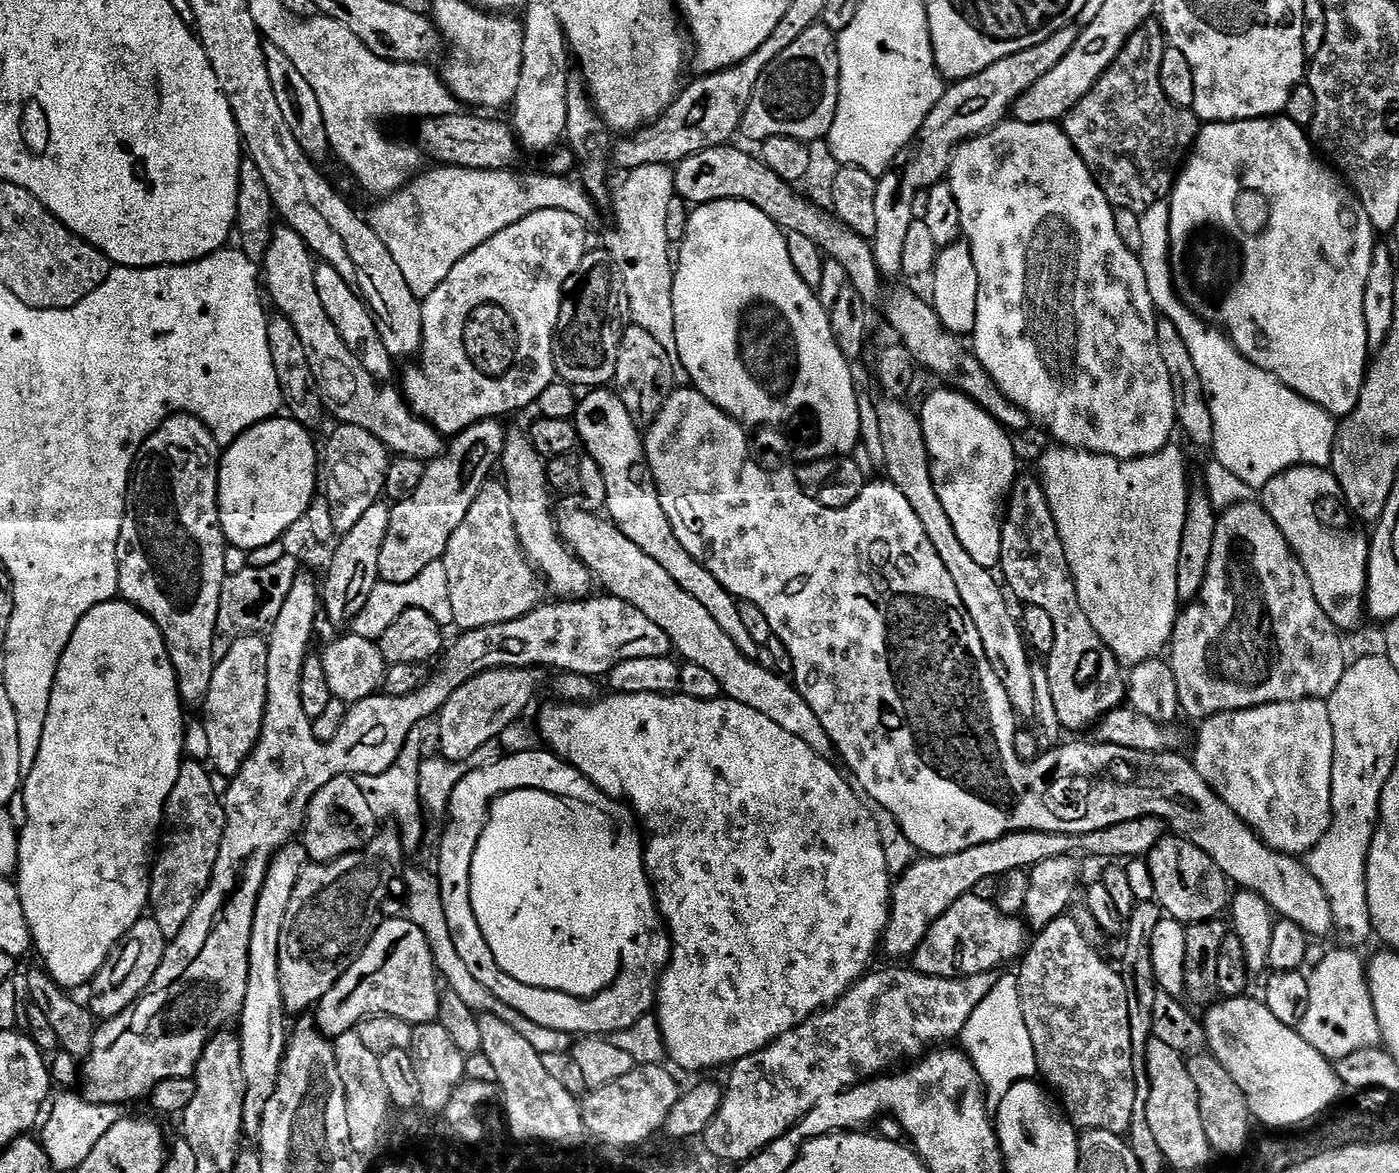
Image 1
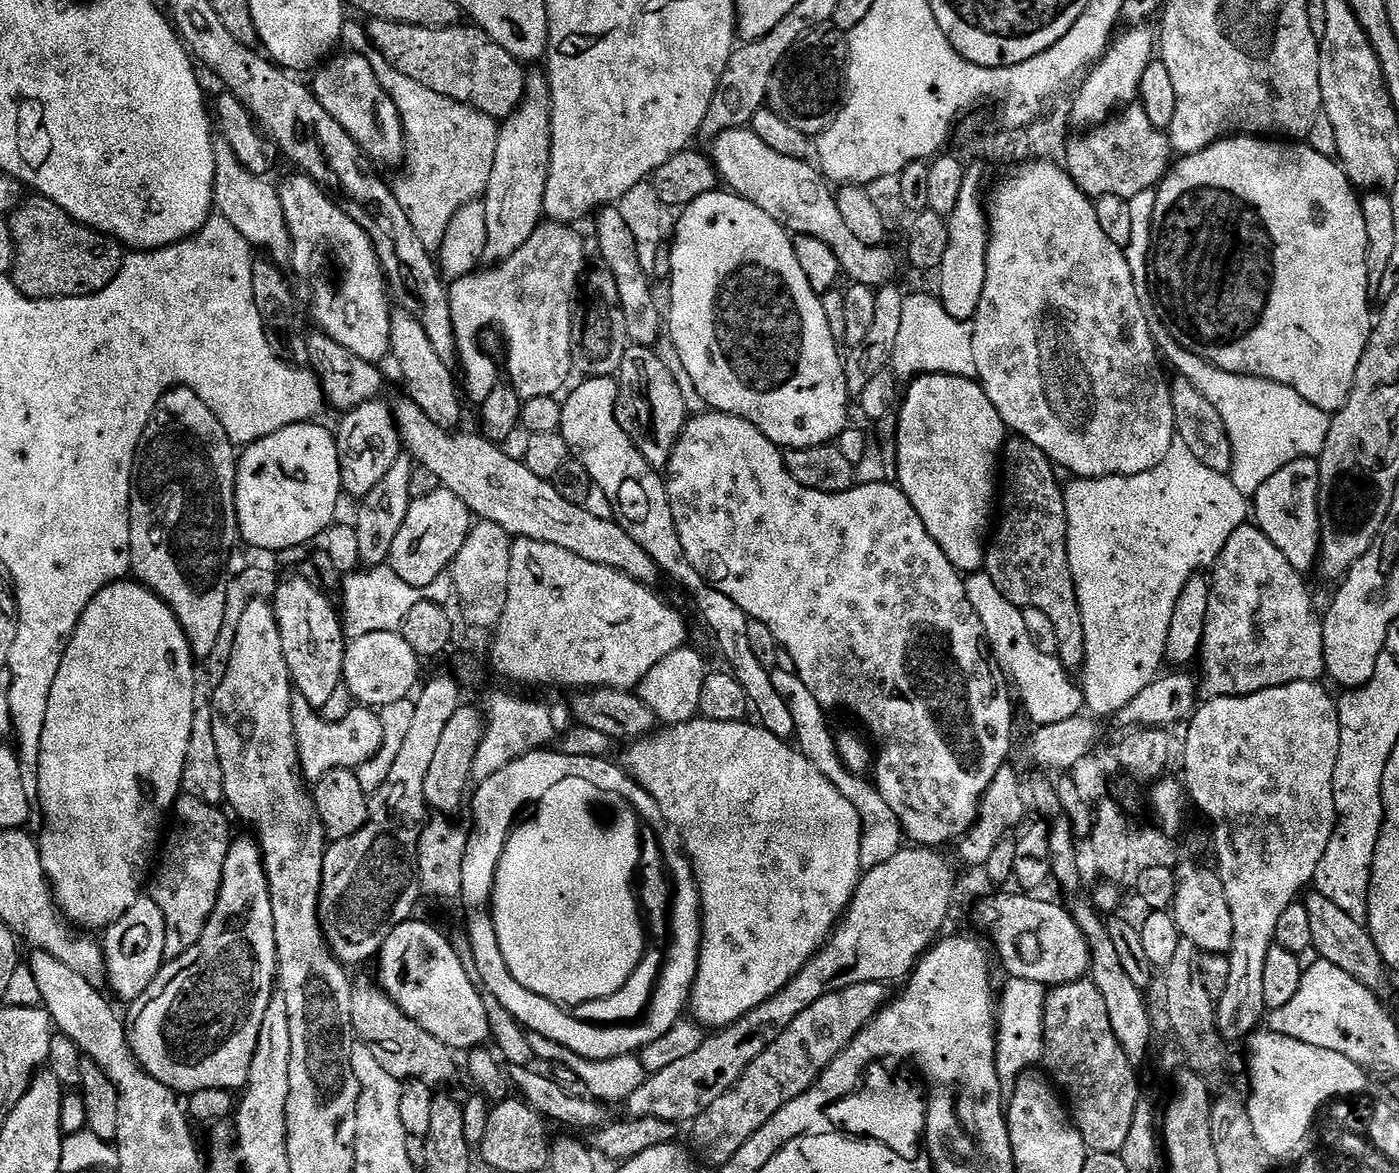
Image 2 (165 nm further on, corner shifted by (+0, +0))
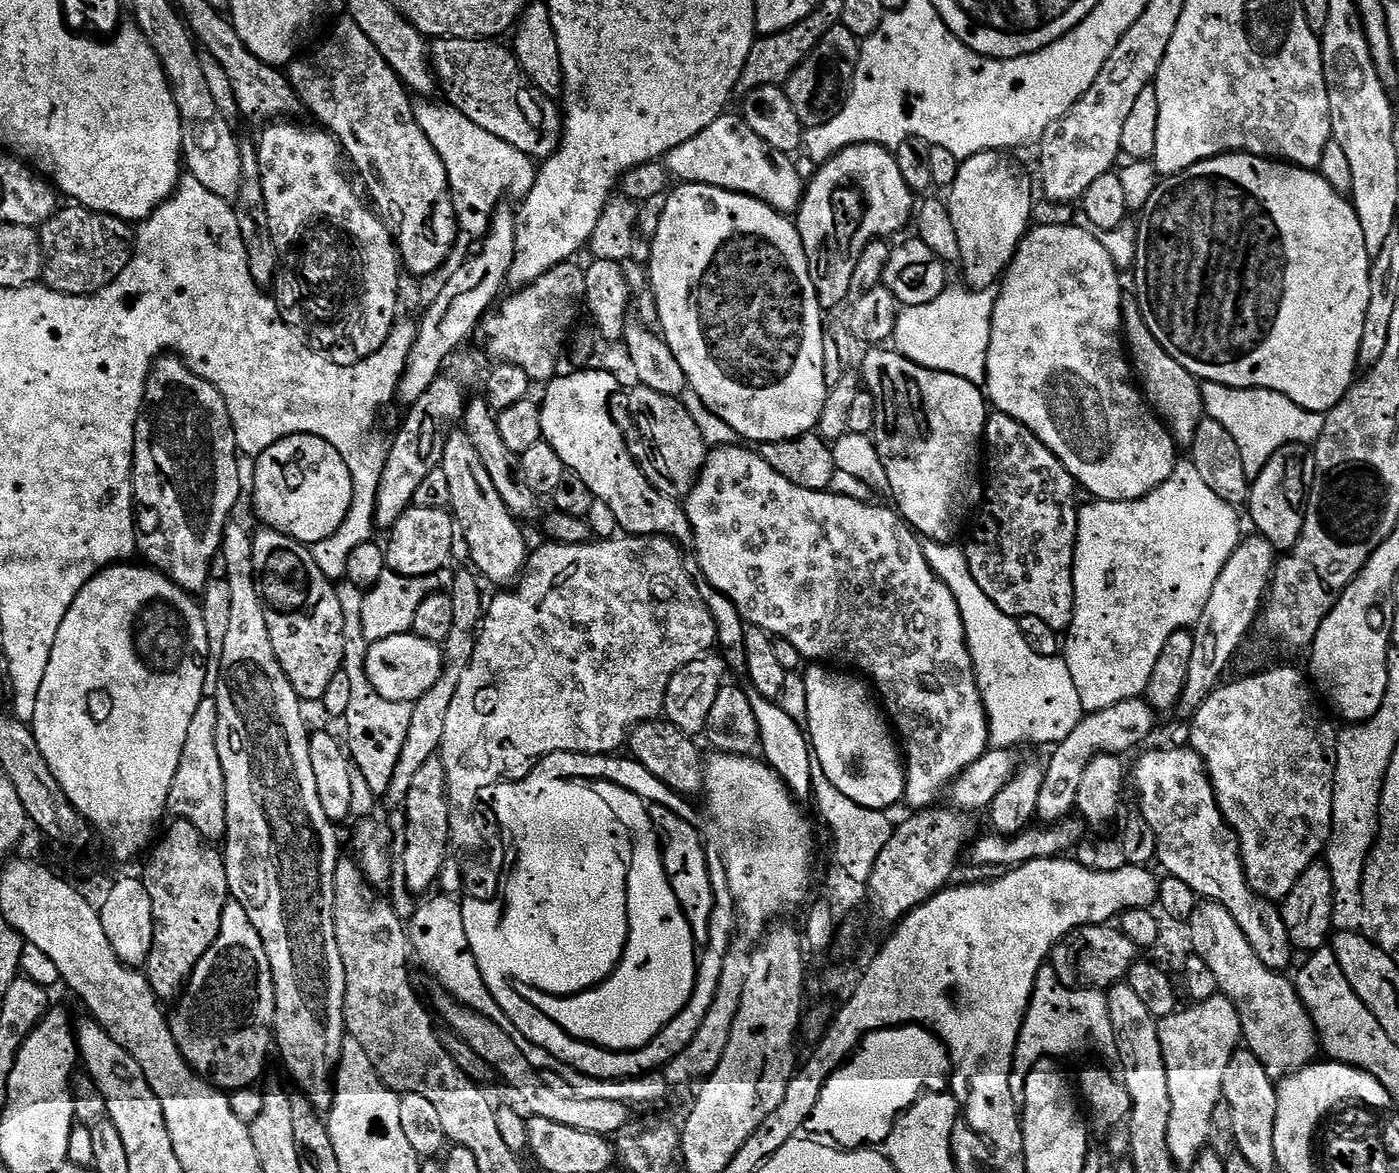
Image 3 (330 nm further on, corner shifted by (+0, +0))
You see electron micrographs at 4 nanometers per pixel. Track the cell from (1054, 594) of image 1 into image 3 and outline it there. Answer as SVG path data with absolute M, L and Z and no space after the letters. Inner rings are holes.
M993 411L984 428L986 441L986 495L982 501L980 529L966 547L970 574L982 586L982 594L998 610L1019 618L1042 618L1058 634L1067 633L1074 614L1074 554L1076 553L1076 517L1078 503L1076 479L1062 466L1059 458L1022 422Z

